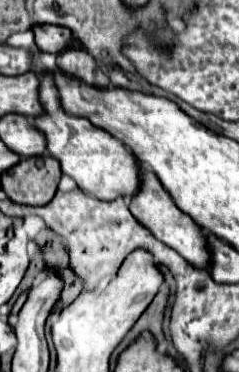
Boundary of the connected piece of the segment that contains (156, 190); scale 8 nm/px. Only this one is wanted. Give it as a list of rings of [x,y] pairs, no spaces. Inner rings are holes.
[[[142,169],[142,185],[140,185],[140,191],[132,197],[130,211],[158,241],[162,241],[168,247],[172,247],[174,251],[178,251],[190,265],[194,265],[198,269],[210,267],[212,255],[210,255],[210,249],[208,249],[208,237],[204,235],[202,227],[196,225],[186,213],[182,213],[174,205],[170,193],[166,193],[166,189],[162,187],[162,183],[158,181],[158,177],[152,171],[146,173]]]

